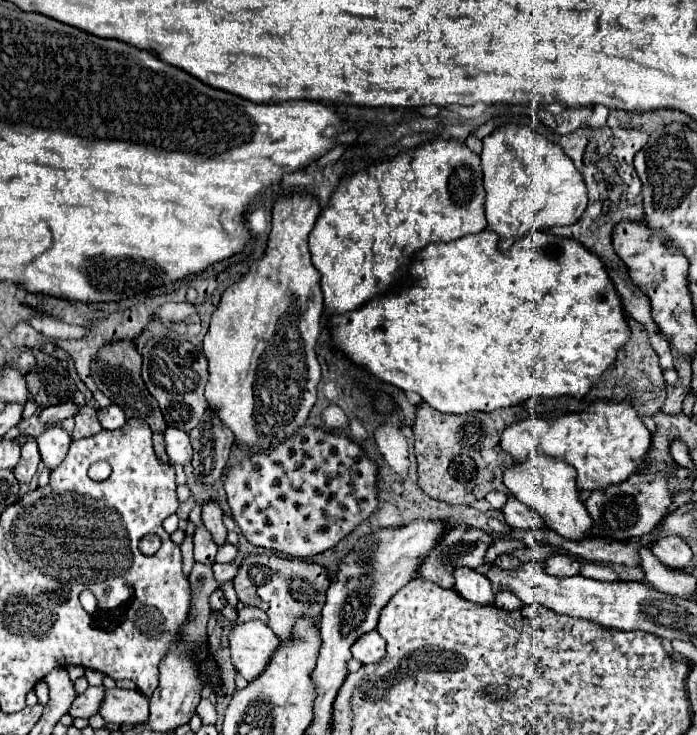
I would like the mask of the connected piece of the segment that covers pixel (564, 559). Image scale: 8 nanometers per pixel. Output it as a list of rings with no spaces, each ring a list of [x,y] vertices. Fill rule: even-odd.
[[[552,556],[546,560],[546,572],[552,576],[578,576],[582,562],[570,556]]]

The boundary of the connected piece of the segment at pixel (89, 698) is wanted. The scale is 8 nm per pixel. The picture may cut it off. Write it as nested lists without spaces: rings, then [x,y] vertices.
[[[90,686],[84,694],[76,696],[76,700],[72,702],[68,714],[72,718],[90,718],[90,716],[98,714],[102,698],[104,698],[104,686],[100,686],[100,688]]]

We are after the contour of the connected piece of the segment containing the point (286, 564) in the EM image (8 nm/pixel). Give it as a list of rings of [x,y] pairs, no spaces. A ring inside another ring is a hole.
[[[276,552],[248,556],[232,582],[242,604],[256,606],[268,614],[268,626],[280,640],[292,638],[294,620],[298,616],[310,616],[314,620],[320,616],[324,594],[330,586],[330,578],[322,566],[296,558],[282,558]]]

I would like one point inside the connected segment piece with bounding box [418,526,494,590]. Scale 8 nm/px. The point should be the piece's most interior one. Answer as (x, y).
(463, 546)

